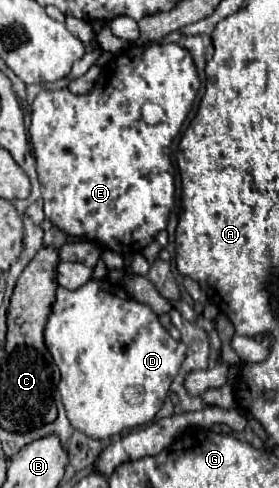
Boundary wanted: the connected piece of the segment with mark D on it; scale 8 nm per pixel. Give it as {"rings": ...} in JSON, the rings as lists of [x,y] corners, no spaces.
{"rings":[[[91,280],[73,292],[57,288],[57,298],[45,326],[45,346],[61,370],[59,392],[71,426],[99,440],[151,422],[161,410],[187,354],[187,346],[169,336],[149,306],[133,300],[121,284],[113,284],[111,280]]]}

